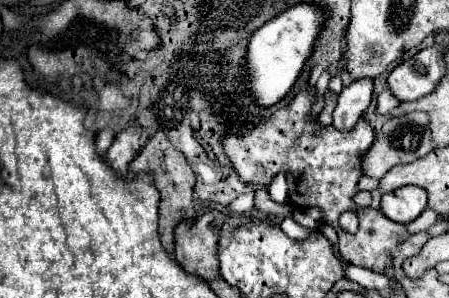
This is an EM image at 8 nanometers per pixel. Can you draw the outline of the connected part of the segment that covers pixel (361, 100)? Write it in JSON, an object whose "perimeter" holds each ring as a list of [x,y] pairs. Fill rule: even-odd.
{"perimeter":[[[355,80],[345,86],[337,98],[337,106],[333,110],[333,126],[341,132],[353,130],[357,120],[363,116],[367,106],[371,104],[373,80]]]}

